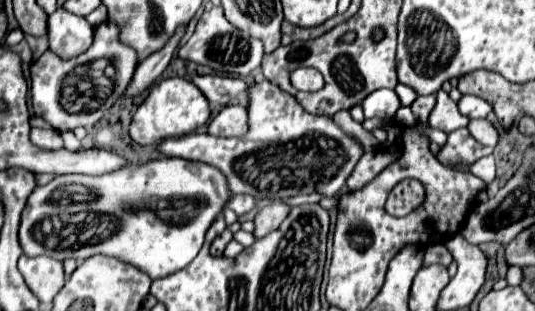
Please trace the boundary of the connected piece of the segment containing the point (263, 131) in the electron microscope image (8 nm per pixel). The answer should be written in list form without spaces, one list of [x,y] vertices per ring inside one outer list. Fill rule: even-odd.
[[[263,79],[259,83],[249,85],[247,97],[247,113],[249,113],[249,131],[239,139],[215,139],[205,135],[205,141],[195,141],[195,135],[185,135],[177,139],[167,139],[157,145],[157,151],[163,157],[181,157],[189,161],[201,161],[217,167],[227,177],[227,187],[231,195],[249,193],[255,199],[269,199],[281,201],[287,197],[295,197],[301,193],[325,193],[333,197],[343,185],[345,179],[351,175],[357,161],[363,157],[363,147],[343,129],[337,129],[331,117],[319,117],[303,111],[303,107],[283,89],[273,85],[271,81]]]

